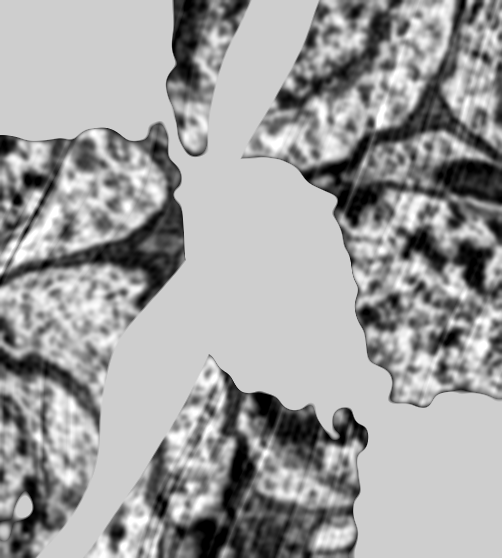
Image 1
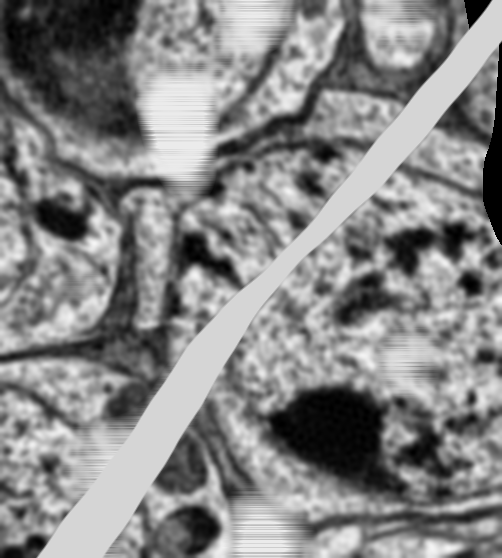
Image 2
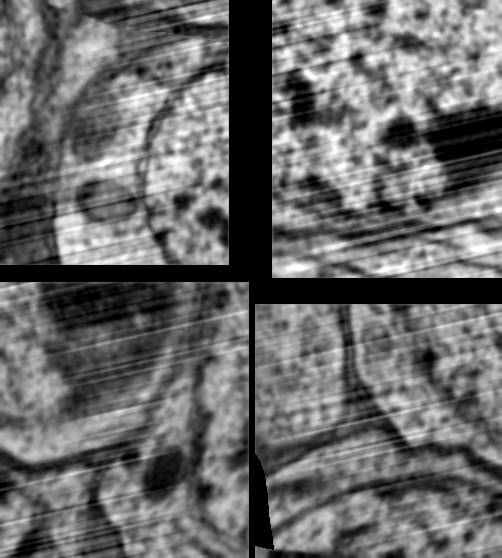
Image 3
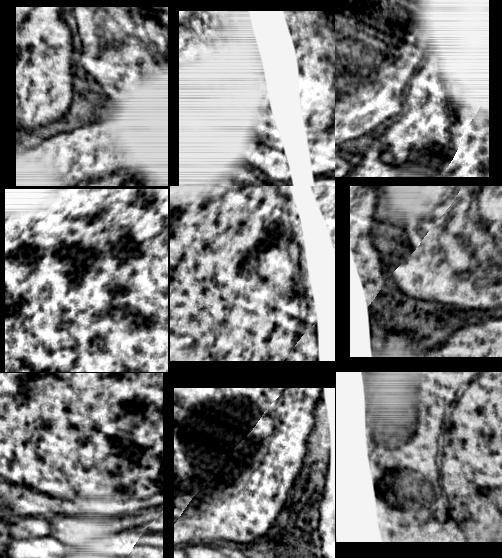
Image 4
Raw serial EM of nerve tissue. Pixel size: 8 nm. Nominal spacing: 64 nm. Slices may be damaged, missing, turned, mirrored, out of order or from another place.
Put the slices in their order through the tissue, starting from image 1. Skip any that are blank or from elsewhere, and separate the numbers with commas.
1, 3, 4, 2

